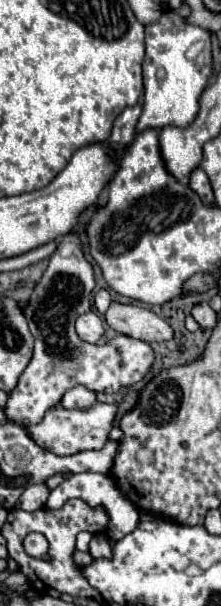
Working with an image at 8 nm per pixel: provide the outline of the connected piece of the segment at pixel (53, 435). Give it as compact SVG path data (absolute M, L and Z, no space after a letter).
M100 402L88 410L66 410L62 406L56 406L46 412L40 424L30 426L28 434L38 446L54 452L56 456L72 456L82 450L100 450L108 442L108 434L114 426L116 412L118 412L116 404L100 404Z

